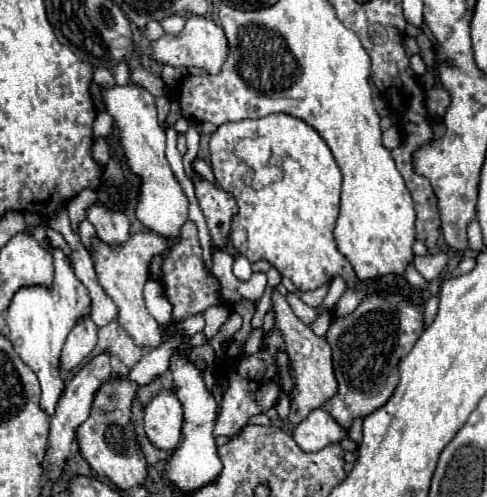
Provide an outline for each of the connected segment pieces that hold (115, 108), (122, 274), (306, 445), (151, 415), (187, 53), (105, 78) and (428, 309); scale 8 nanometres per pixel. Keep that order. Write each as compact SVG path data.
M132 83L126 87L114 85L112 89L104 89L102 95L106 101L106 111L114 117L116 127L120 129L120 143L128 157L128 167L130 171L140 175L144 181L140 187L140 201L136 207L136 217L150 231L170 237L170 239L178 239L180 227L188 219L188 199L180 183L174 179L172 169L164 157L166 135L164 135L164 129L158 125L154 97L146 89L136 87Z
M132 235L122 247L112 249L100 239L94 239L94 267L98 273L98 283L106 291L108 297L118 305L118 323L130 333L134 343L142 349L154 349L162 345L164 333L160 333L160 325L156 325L156 319L148 313L144 305L144 281L148 281L148 261L156 257L156 253L164 253L168 249L168 241L164 237L156 235Z
M324 409L312 411L300 425L296 425L292 437L302 451L320 451L330 443L340 443L346 437L346 429Z
M164 389L164 393L158 393L144 409L146 435L158 449L176 449L182 423L184 411L174 389Z
M192 15L186 21L186 27L178 35L164 35L152 41L152 57L160 63L174 65L174 67L200 67L206 69L210 75L220 73L224 65L224 57L228 57L228 41L224 37L224 29L216 25L212 19Z
M96 69L94 71L94 83L104 89L104 85L114 85L114 75L108 69Z
M432 296L428 299L428 301L425 304L424 308L424 319L425 319L425 328L427 328L435 319L436 314L438 312L438 297L437 296Z

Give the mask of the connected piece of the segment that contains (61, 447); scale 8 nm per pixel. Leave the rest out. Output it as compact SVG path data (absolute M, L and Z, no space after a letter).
M100 353L96 355L90 363L86 363L76 377L70 379L70 383L66 385L60 401L58 401L58 407L56 407L56 413L52 415L50 419L50 447L48 447L48 453L46 453L46 459L44 459L44 467L50 467L48 469L48 477L50 479L56 479L60 477L64 465L66 465L66 459L70 455L70 445L76 441L76 429L88 419L88 413L92 409L92 401L100 389L100 385L108 383L112 377L114 377L114 371L112 371L112 365L110 365L110 359L112 355L110 353Z

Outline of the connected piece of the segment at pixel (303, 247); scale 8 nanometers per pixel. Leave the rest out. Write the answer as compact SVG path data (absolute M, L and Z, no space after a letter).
M286 113L266 115L262 119L244 119L224 123L210 139L210 165L218 185L228 191L238 203L238 215L232 219L230 243L250 263L268 261L280 275L292 279L298 291L314 291L334 277L344 277L346 287L356 287L356 273L352 265L338 253L332 231L340 207L340 169L326 145L326 141L302 119Z

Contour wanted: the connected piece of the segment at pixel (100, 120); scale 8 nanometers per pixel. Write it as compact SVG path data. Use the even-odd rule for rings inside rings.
M106 111L98 113L96 123L94 123L94 135L106 139L106 137L112 133L112 129L114 129L114 121L112 121L112 117L110 117Z

